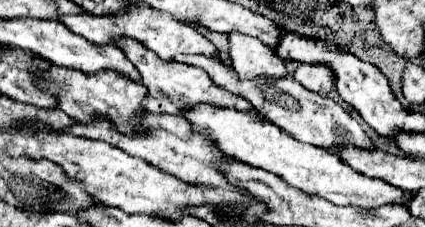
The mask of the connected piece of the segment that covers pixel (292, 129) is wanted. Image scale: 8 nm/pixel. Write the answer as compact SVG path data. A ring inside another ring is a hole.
M176 55L174 57L180 63L188 63L188 65L196 65L202 67L210 79L226 89L228 93L234 93L238 97L248 99L268 121L276 123L282 131L288 131L292 137L296 137L302 143L310 143L328 151L340 149L340 147L360 147L360 149L374 149L374 143L368 139L368 135L364 133L364 129L358 125L358 121L336 101L316 95L314 91L308 91L306 87L302 87L300 83L296 83L292 79L292 75L284 77L284 79L254 79L254 81L240 81L236 71L224 63L212 61L206 55Z

